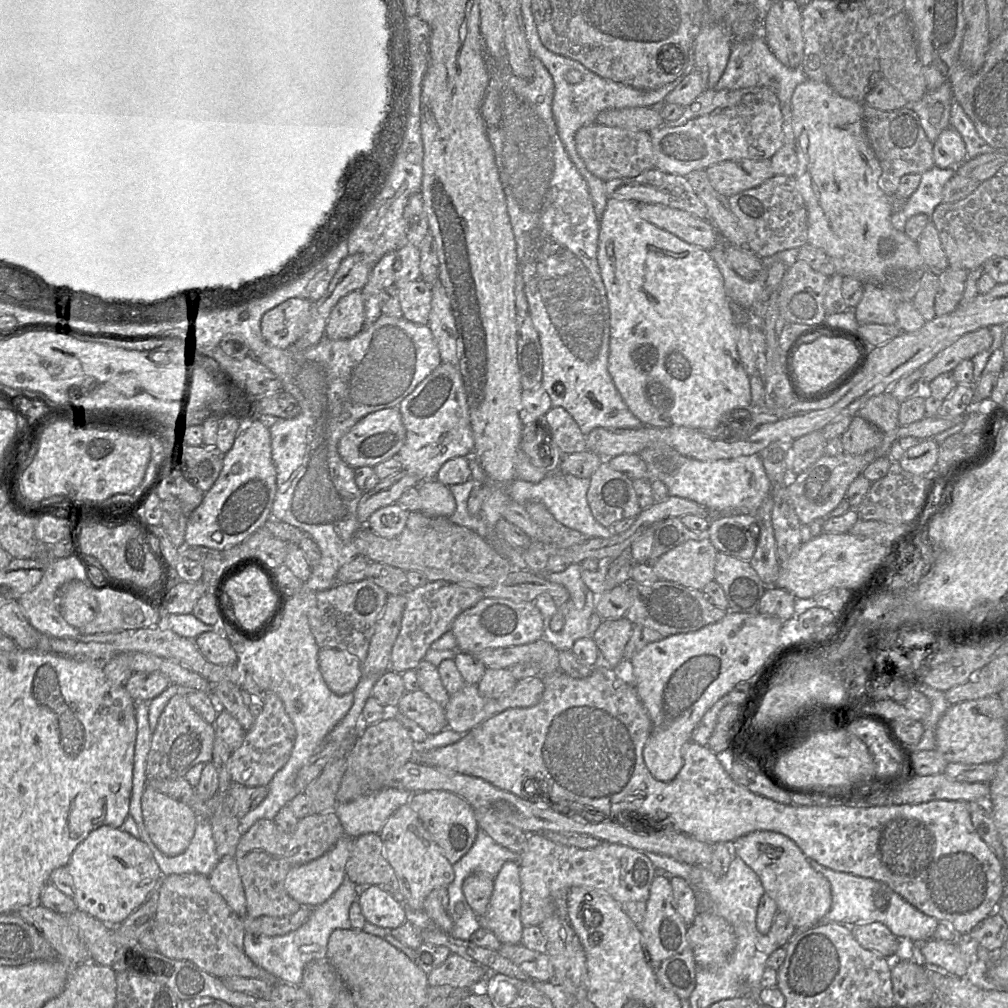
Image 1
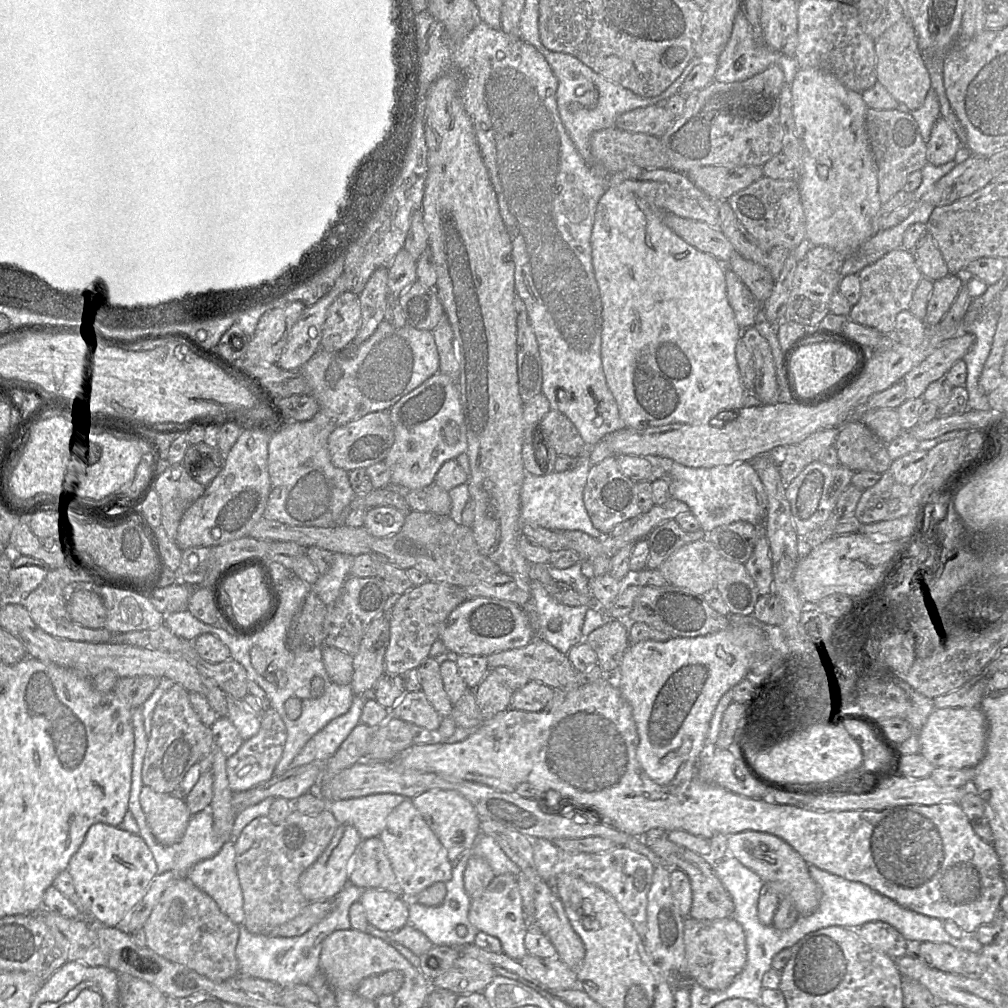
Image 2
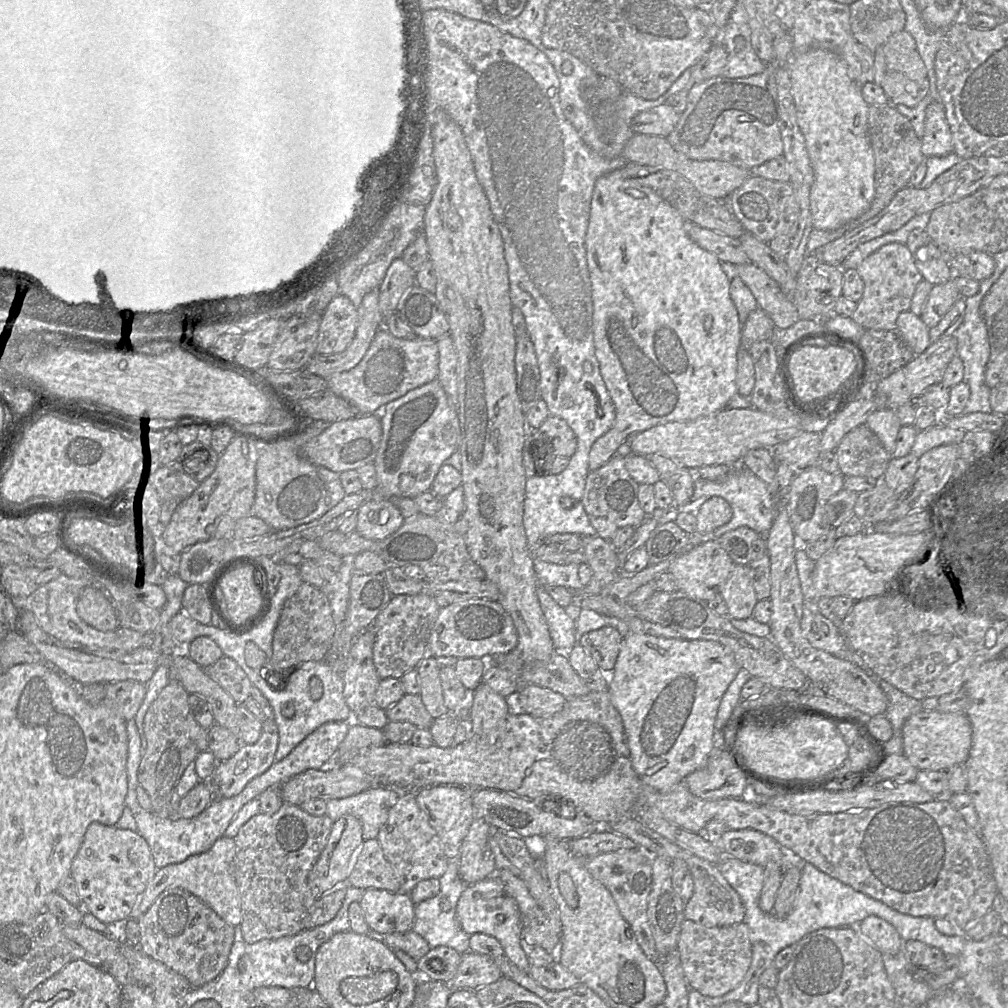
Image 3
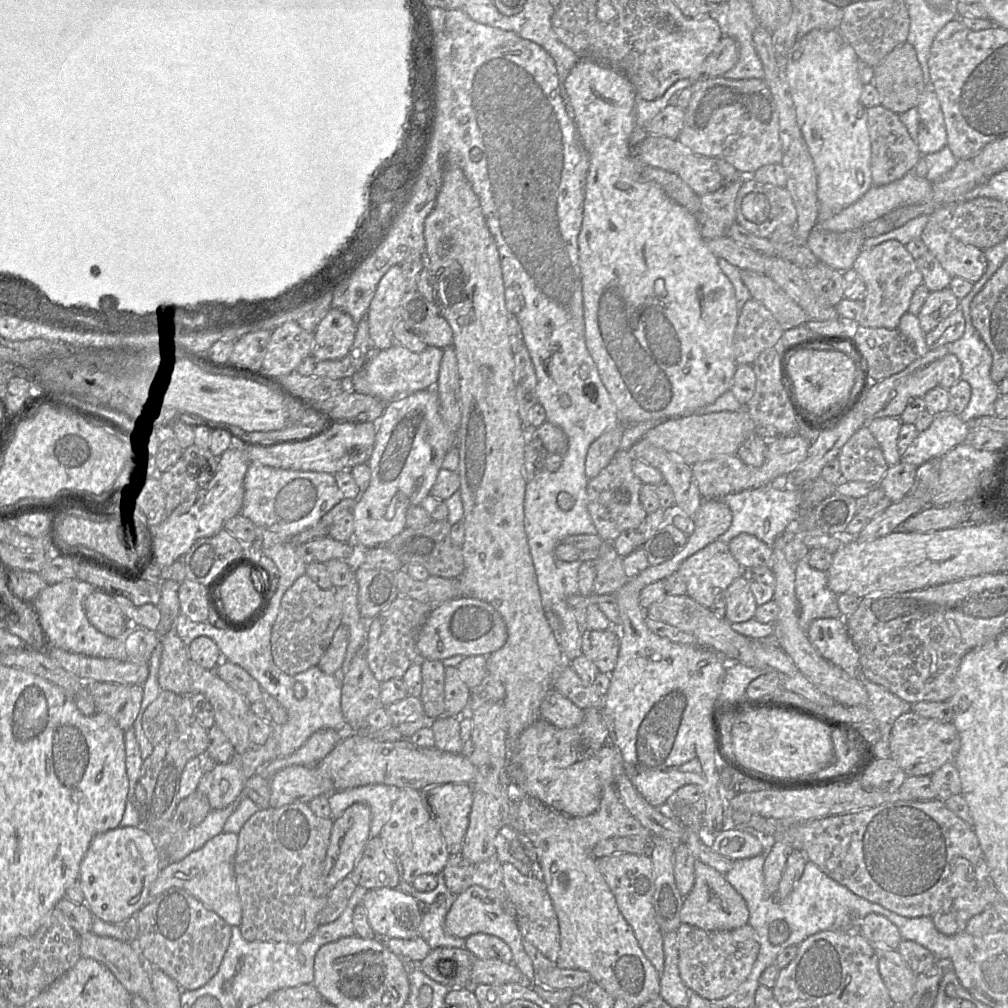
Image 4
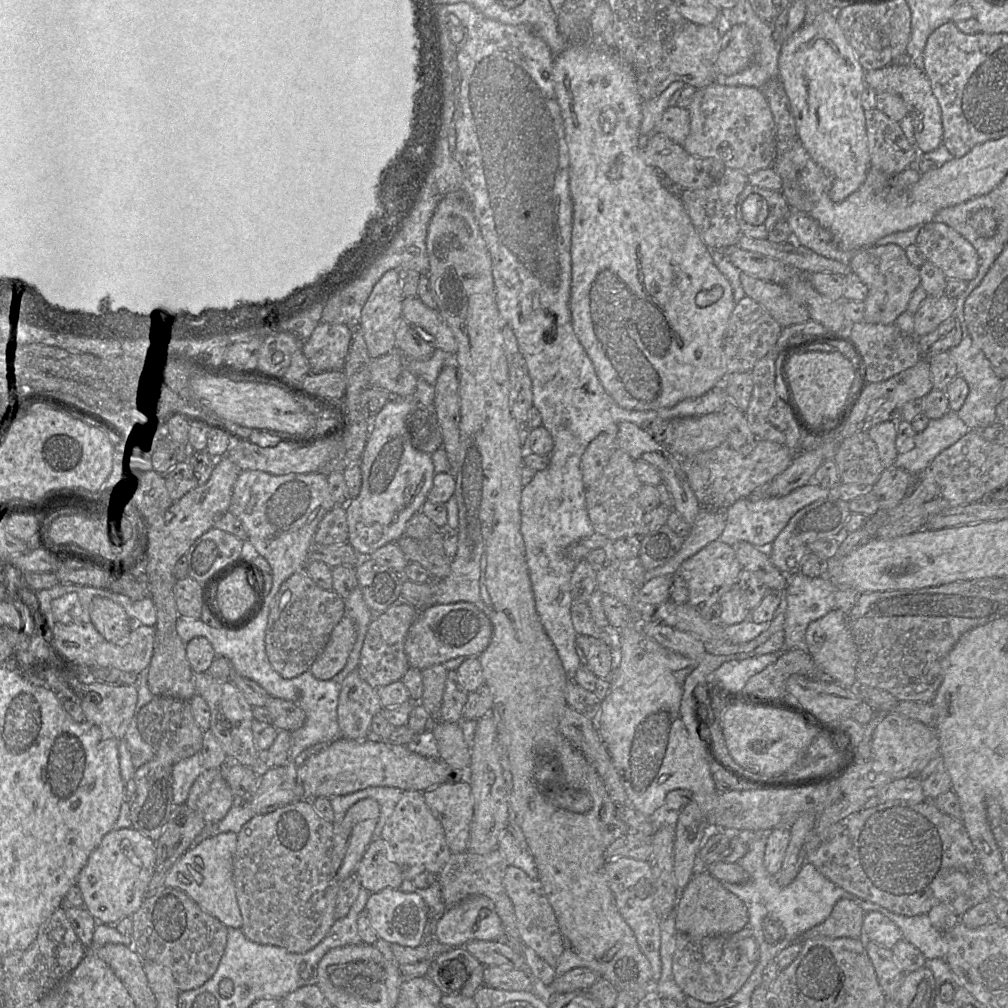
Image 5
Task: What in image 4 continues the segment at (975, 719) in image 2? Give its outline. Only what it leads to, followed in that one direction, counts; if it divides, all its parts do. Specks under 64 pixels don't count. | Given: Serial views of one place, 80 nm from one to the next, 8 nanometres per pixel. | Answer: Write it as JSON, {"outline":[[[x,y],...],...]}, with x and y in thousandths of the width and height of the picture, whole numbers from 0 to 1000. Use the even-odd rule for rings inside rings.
{"outline":[[[902,705],[893,709],[883,727],[883,752],[900,770],[924,769],[940,756],[945,756],[951,742],[950,726],[944,716],[933,716]]]}

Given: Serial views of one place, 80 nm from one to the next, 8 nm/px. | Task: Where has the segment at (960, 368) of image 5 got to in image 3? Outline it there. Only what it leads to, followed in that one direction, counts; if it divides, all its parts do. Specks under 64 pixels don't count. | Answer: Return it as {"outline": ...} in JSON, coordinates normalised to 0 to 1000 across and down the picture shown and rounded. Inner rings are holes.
{"outline":[[[982,274],[972,282],[971,290],[968,293],[957,297],[958,306],[956,318],[945,332],[949,336],[949,353],[954,357],[956,362],[955,379],[960,381],[962,385],[962,396],[954,412],[968,409],[984,410],[982,403],[982,391],[984,386],[979,383],[977,378],[978,363],[982,355],[982,342],[979,325],[972,311],[972,303],[988,279],[989,278],[984,279],[984,275]]]}

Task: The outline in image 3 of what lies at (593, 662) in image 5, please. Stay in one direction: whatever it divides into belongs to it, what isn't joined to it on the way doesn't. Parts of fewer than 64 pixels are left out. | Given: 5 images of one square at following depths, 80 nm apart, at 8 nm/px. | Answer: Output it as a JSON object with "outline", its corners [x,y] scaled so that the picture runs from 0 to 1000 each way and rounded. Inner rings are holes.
{"outline":[[[606,621],[584,626],[573,633],[573,639],[587,651],[593,662],[602,670],[608,666],[618,632]]]}

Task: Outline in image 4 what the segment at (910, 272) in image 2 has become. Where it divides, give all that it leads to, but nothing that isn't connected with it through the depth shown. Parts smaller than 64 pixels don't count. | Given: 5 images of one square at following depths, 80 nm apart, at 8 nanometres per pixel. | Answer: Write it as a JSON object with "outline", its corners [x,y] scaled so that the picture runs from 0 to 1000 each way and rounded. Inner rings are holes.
{"outline":[[[879,239],[853,250],[845,264],[859,284],[857,307],[850,322],[863,325],[890,326],[894,314],[901,310],[909,286],[916,281],[908,257],[893,240]]]}

